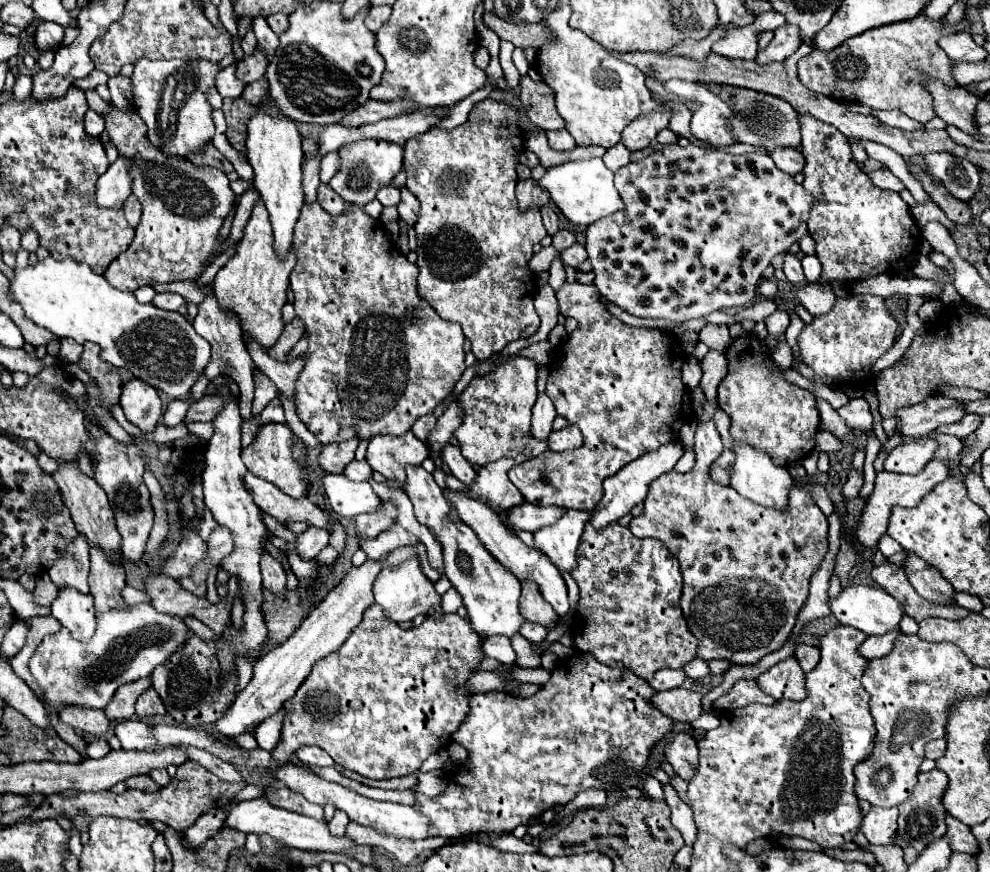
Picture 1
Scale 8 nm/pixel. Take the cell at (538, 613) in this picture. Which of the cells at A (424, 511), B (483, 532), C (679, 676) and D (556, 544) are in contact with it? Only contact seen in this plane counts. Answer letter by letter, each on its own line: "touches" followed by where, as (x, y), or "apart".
A: touches (518, 603)
B: touches (542, 596)
C: apart
D: apart

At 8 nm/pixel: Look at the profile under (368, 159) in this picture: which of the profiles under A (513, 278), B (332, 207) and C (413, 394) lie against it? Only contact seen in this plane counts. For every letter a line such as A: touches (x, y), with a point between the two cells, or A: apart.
A: touches (402, 156)
B: touches (337, 193)
C: touches (355, 204)

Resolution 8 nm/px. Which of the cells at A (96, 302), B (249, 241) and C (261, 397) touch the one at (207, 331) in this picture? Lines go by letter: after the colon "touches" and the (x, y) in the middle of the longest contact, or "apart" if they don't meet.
A: touches (205, 340)
B: touches (230, 311)
C: touches (254, 391)

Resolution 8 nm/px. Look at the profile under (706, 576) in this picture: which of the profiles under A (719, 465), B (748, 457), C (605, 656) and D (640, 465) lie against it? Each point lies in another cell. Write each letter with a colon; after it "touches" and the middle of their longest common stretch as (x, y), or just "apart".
A: touches (710, 474)
B: touches (762, 504)
C: touches (682, 582)
D: touches (653, 481)

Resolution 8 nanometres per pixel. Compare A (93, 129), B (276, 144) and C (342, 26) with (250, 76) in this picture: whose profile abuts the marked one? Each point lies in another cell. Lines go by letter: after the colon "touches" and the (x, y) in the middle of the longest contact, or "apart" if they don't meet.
A: apart
B: apart
C: touches (265, 69)

